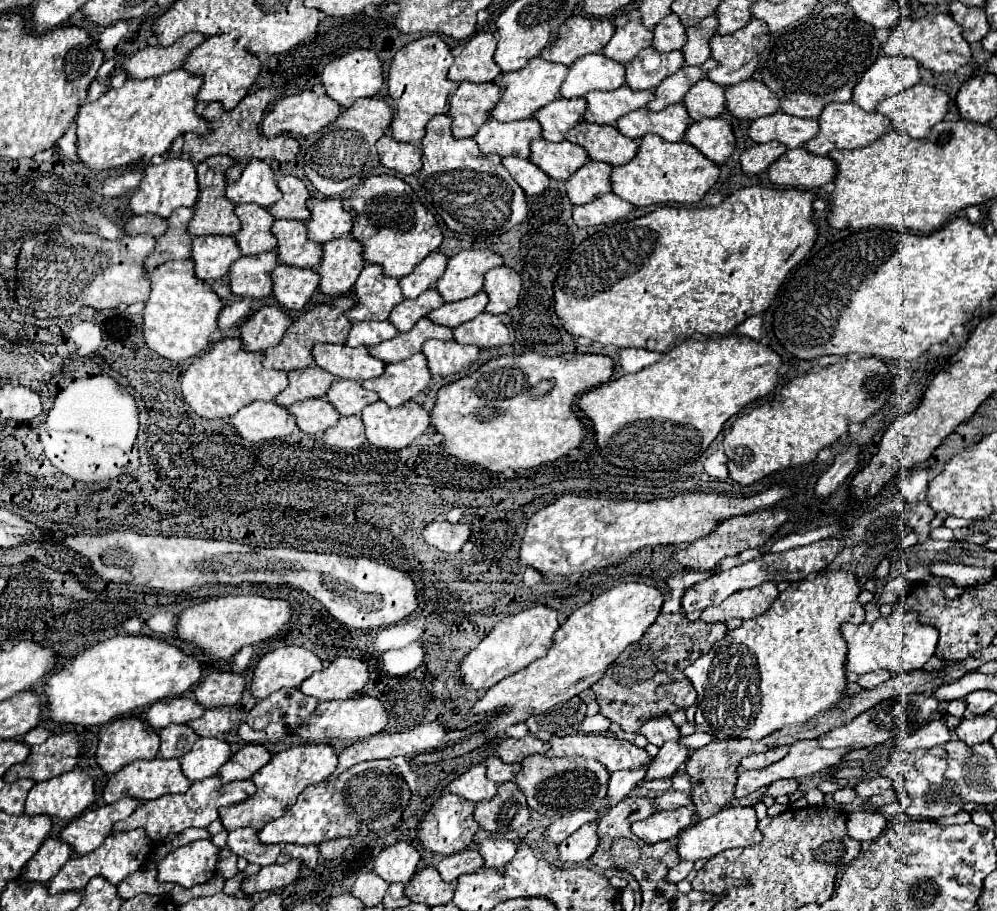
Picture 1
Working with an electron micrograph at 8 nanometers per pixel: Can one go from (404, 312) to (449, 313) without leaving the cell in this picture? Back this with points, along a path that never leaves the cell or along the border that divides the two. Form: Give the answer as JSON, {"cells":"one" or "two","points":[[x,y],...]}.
{"cells":"two","points":[[427,318],[427,315],[429,315],[431,311],[436,311],[437,309],[440,309],[446,302]]}

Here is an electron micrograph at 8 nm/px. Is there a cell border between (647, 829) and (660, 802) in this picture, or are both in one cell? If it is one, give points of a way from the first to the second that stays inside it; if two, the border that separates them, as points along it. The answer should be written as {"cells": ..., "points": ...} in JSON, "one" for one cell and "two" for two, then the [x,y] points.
{"cells":"two","points":[[655,811],[673,810],[678,809],[679,807],[692,805]]}

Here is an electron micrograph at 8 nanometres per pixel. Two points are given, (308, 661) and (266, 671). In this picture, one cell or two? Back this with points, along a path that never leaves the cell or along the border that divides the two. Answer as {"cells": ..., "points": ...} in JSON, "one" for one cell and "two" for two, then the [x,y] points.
{"cells":"one","points":[[286,666]]}

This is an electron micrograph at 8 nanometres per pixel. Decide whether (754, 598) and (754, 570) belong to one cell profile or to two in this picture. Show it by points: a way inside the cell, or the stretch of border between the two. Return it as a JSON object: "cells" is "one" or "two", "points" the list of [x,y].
{"cells":"two","points":[[727,599],[729,595],[737,593],[737,591],[753,589],[753,587],[757,587],[757,585],[761,585],[765,581],[776,581],[778,583]]}

